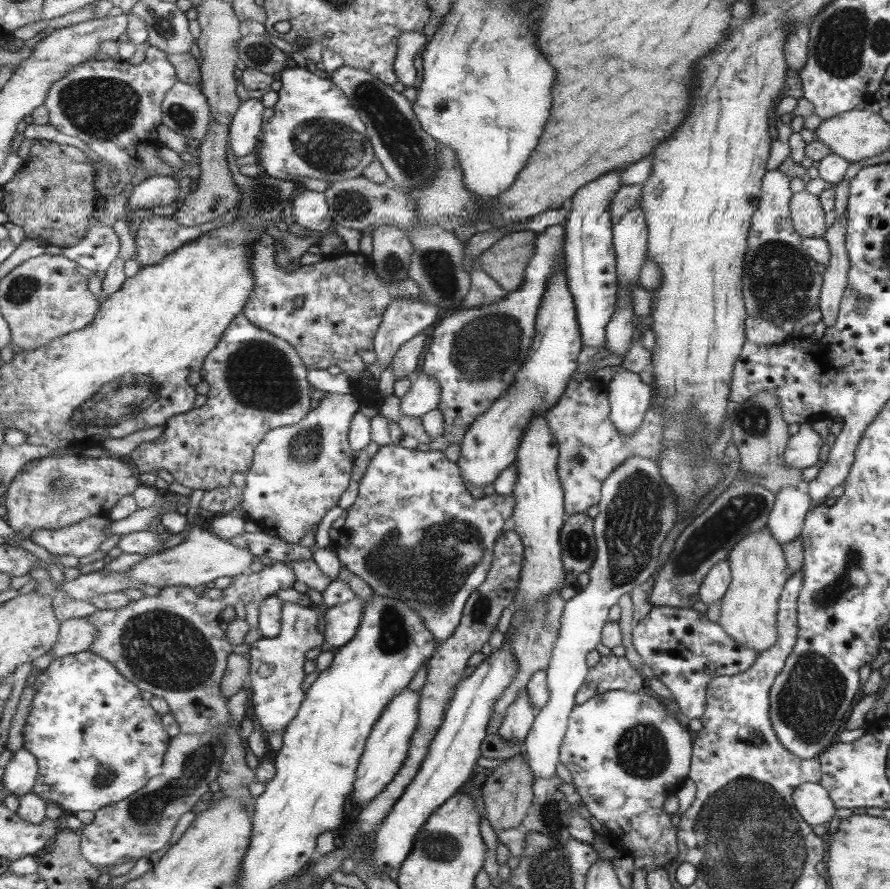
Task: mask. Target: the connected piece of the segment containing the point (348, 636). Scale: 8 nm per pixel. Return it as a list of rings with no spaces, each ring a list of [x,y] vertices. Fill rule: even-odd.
[[[359,598],[326,608],[322,630],[323,641],[330,647],[344,647],[356,635],[356,628],[363,615],[364,603]]]

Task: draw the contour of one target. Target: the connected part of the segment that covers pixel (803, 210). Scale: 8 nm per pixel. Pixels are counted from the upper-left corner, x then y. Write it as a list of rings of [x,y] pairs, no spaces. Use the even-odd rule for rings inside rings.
[[[805,190],[792,194],[788,209],[791,210],[793,229],[800,239],[823,237],[827,230],[817,194],[809,194]]]

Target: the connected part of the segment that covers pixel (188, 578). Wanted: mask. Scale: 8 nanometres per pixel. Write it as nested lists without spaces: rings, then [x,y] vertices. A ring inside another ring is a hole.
[[[191,525],[189,534],[182,543],[142,559],[125,572],[99,573],[99,571],[81,574],[72,581],[63,581],[60,589],[73,600],[89,602],[92,596],[108,592],[121,592],[126,588],[137,589],[141,584],[150,584],[158,588],[188,586],[195,588],[201,584],[213,583],[221,576],[236,577],[248,572],[255,560],[251,549],[241,548],[230,541],[223,540],[216,533],[207,532]]]

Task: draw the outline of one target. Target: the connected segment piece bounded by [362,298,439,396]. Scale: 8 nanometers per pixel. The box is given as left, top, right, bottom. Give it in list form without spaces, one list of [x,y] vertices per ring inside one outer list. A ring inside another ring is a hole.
[[[403,298],[393,300],[382,316],[376,338],[372,340],[372,349],[376,354],[377,362],[375,365],[371,365],[364,370],[365,387],[364,390],[362,390],[364,395],[370,396],[371,391],[377,390],[379,375],[387,365],[391,364],[392,358],[401,344],[407,339],[413,338],[416,334],[430,330],[431,324],[433,324],[435,318],[437,318],[438,311],[439,309],[437,309],[435,305],[427,306],[425,303],[409,302],[408,300],[403,300]]]

